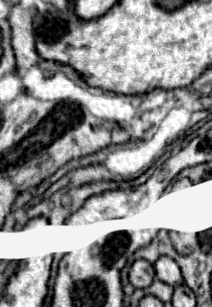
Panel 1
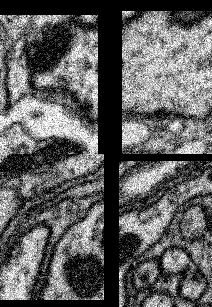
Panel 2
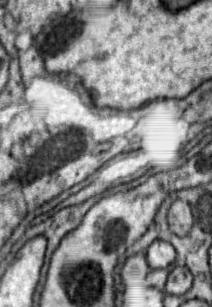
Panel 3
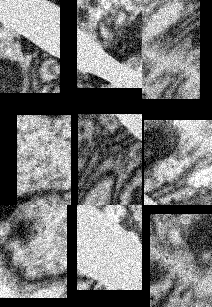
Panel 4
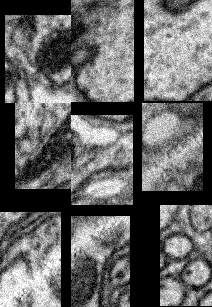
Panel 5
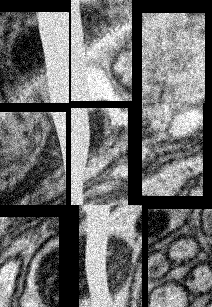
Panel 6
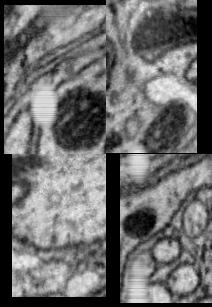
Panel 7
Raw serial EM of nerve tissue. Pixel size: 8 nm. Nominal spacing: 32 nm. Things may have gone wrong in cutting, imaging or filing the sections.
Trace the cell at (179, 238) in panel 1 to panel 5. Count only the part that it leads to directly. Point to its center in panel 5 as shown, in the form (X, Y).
(204, 214)

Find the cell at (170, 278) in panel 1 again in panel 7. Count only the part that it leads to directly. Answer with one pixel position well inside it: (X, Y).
(167, 250)

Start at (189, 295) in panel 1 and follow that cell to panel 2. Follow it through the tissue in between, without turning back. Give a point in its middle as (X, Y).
(193, 287)

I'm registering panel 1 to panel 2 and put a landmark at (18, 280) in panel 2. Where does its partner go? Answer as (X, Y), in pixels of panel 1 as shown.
(28, 292)

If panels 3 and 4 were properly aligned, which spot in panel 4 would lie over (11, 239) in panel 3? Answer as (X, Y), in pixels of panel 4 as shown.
(83, 171)

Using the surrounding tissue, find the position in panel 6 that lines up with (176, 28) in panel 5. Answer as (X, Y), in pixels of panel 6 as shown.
(191, 32)

